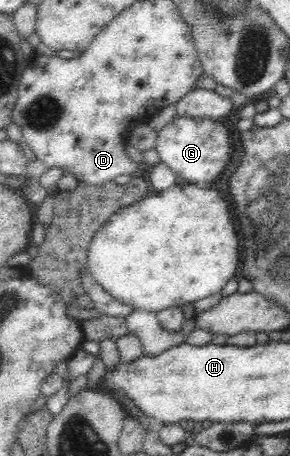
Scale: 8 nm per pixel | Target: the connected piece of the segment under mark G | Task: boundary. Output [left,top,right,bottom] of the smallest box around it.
[155,116,232,186]

